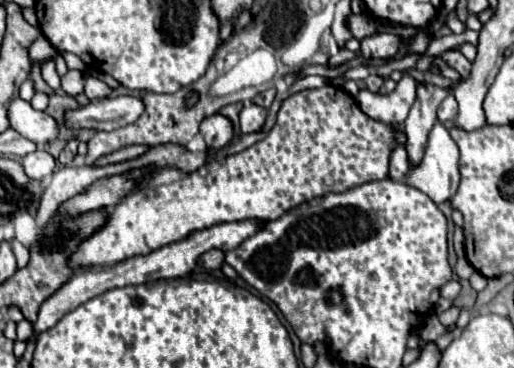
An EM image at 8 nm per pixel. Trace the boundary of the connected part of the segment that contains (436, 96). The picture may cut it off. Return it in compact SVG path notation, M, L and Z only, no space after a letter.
M417 83L417 99L405 119L405 135L407 135L407 153L411 165L417 165L425 151L427 133L437 121L437 107L449 95L449 91L433 85L433 83Z

